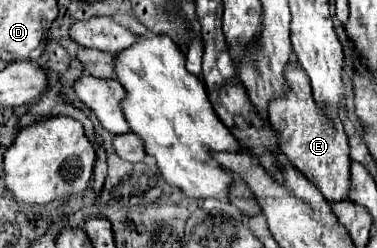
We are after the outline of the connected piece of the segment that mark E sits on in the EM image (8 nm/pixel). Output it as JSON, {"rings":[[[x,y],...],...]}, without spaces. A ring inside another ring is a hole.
{"rings":[[[292,60],[286,66],[286,78],[292,86],[288,98],[276,98],[268,106],[268,122],[278,134],[278,150],[308,178],[312,180],[324,198],[334,204],[348,200],[350,192],[350,156],[348,156],[348,138],[344,134],[342,122],[338,118],[326,118],[326,112],[320,110],[312,98],[310,80],[304,70]]]}

